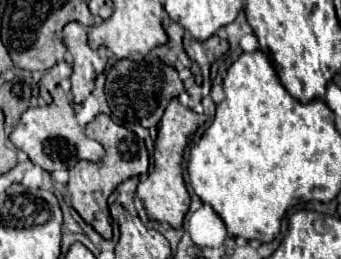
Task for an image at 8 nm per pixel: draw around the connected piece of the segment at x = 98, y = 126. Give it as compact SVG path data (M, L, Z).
M100 113L92 123L86 125L86 135L90 139L96 139L104 145L106 155L98 163L90 161L78 161L70 169L70 181L68 181L68 193L72 193L72 207L78 211L78 215L92 225L104 239L112 239L113 229L111 225L110 211L108 211L108 197L110 193L126 179L138 177L148 171L148 151L142 139L138 139L132 131L128 131L122 125L116 125L108 115Z

